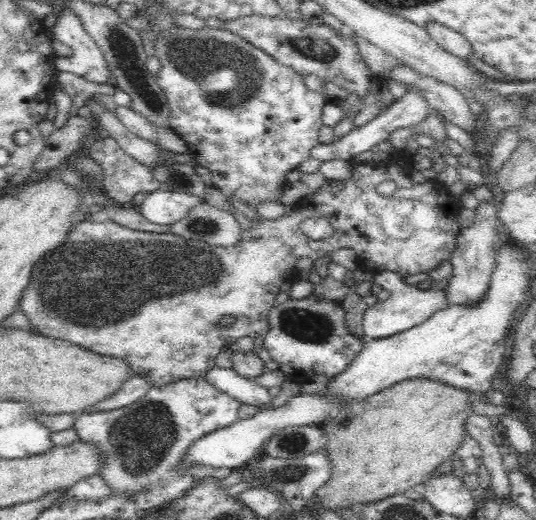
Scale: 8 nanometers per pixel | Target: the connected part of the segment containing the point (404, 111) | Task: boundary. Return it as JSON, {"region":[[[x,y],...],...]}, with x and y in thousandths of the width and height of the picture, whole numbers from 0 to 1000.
{"region":[[[778,171],[756,175],[756,183],[750,183],[750,188],[741,190],[733,200],[726,202],[709,221],[696,227],[696,231],[675,242],[664,242],[655,254],[644,258],[644,262],[625,263],[614,275],[591,273],[580,285],[576,300],[580,304],[591,304],[597,310],[621,306],[657,308],[659,304],[666,304],[674,292],[681,292],[701,279],[707,281],[709,273],[724,269],[726,258],[733,250],[774,242],[789,235],[799,221],[799,210],[797,194],[793,194],[791,185]]]}

